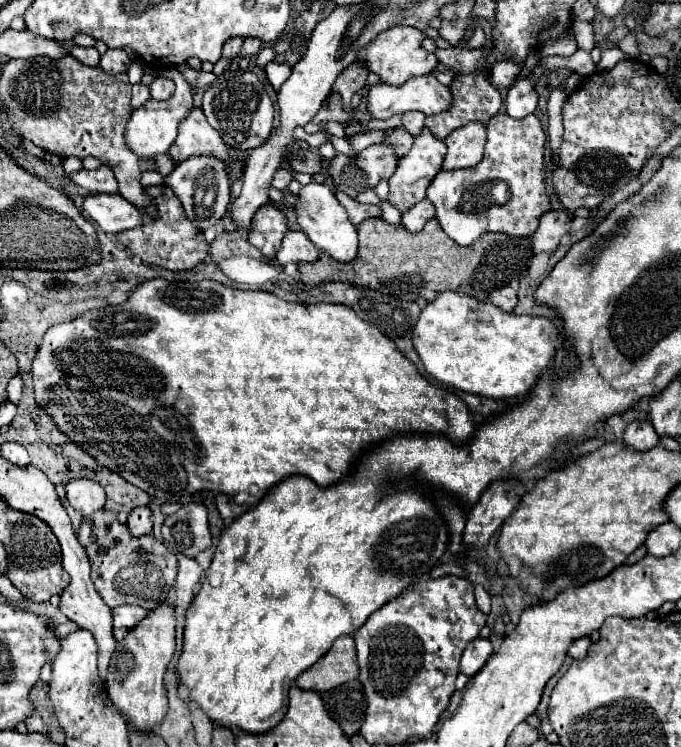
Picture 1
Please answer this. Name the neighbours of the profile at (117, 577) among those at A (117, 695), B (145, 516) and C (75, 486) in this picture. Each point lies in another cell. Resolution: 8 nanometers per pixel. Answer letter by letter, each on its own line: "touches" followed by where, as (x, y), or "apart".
A: touches (157, 606)
B: touches (133, 535)
C: touches (92, 512)

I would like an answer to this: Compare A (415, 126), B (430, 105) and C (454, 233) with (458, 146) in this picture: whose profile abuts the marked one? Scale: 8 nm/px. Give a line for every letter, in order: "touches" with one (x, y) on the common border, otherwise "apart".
A: apart
B: apart
C: touches (477, 163)

